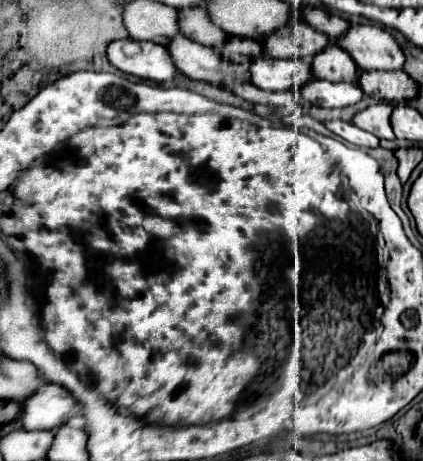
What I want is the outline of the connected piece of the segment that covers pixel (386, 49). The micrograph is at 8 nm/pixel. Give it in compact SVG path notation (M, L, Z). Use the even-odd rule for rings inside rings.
M355 25L341 39L329 39L333 45L341 47L357 63L357 69L381 69L393 71L401 69L405 55L389 31L377 25Z

